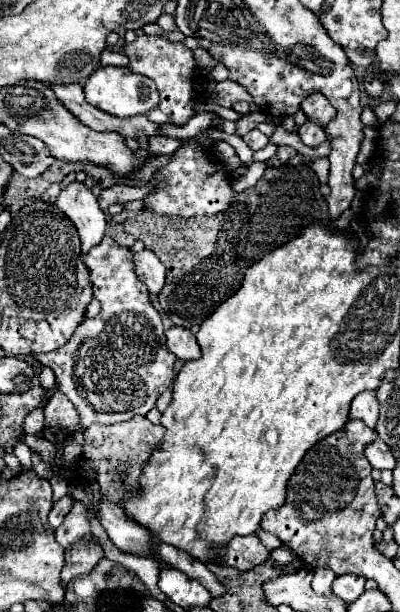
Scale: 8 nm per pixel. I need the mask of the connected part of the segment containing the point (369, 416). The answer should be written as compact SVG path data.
M364 391L354 397L352 409L350 409L350 419L360 419L368 427L376 425L378 419L378 401L376 401L376 391Z

